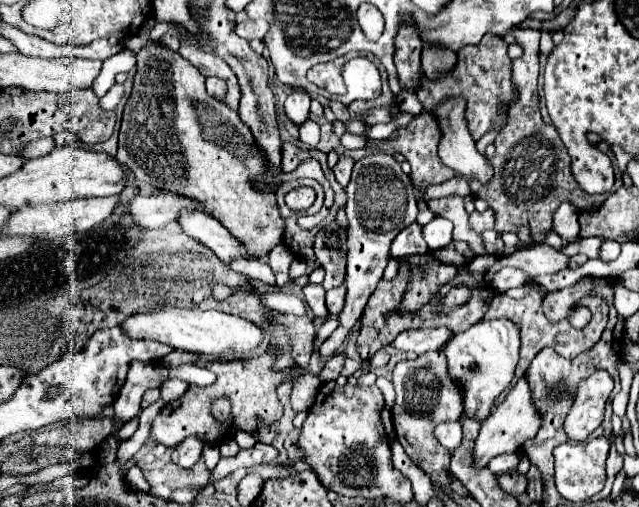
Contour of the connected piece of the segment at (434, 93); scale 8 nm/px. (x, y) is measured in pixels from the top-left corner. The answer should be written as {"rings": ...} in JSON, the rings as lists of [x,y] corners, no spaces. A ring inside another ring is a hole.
{"rings":[[[486,35],[478,45],[464,47],[458,51],[458,63],[444,79],[428,81],[422,79],[422,87],[418,89],[418,99],[424,109],[434,109],[442,99],[460,95],[468,101],[466,107],[466,119],[468,129],[474,141],[478,141],[482,135],[486,135],[496,123],[502,107],[510,107],[516,101],[516,89],[512,83],[512,71],[510,71],[510,57],[508,57],[508,43],[504,43],[498,35]]]}

